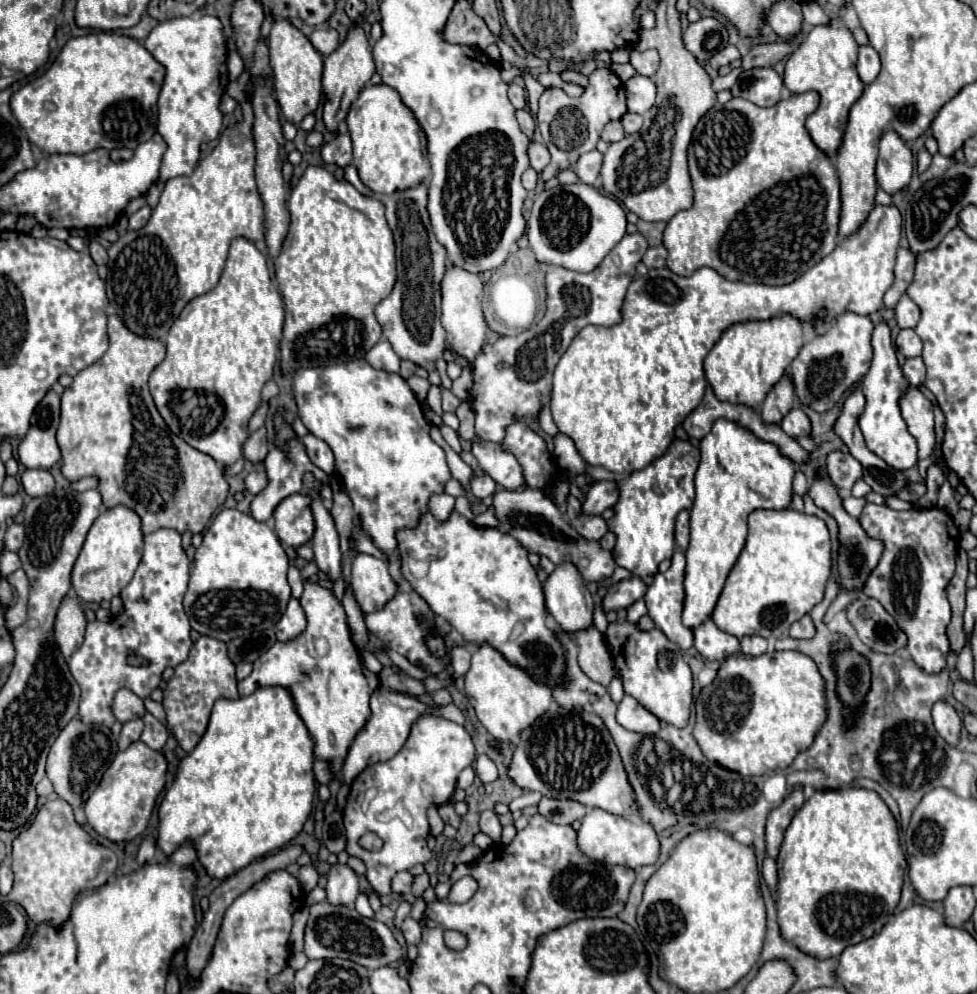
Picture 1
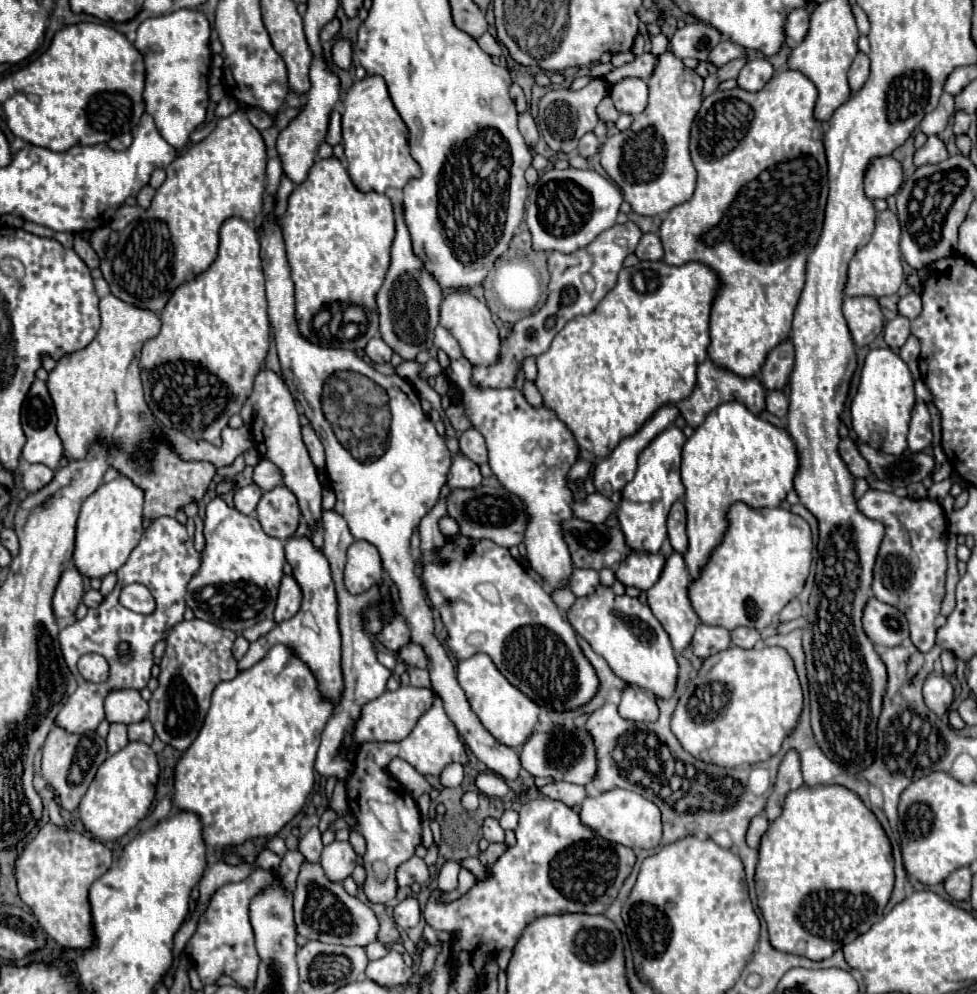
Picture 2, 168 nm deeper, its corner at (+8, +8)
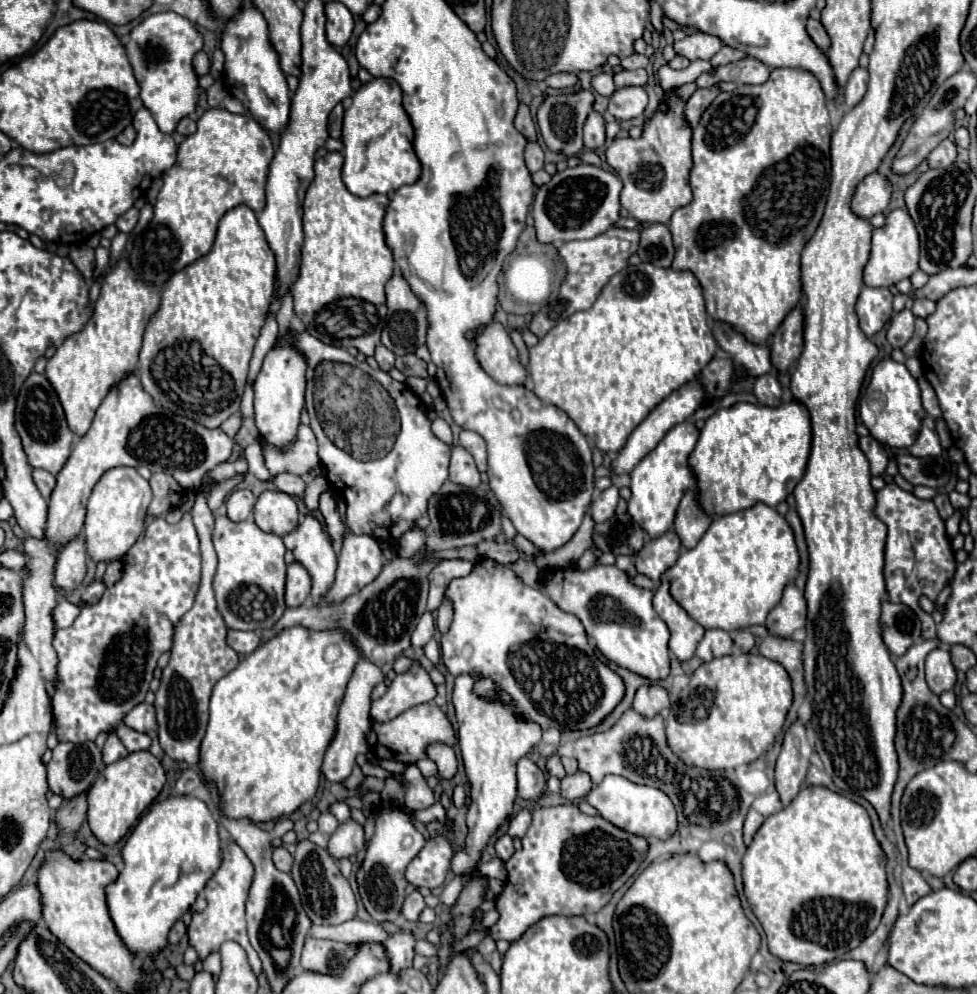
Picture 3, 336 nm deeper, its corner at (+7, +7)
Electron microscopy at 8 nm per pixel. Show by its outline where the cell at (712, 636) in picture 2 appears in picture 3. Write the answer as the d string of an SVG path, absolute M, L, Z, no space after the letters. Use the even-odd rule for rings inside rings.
M706 630L704 638L698 642L698 648L696 648L696 656L700 656L704 662L732 652L734 652L734 642L730 634L724 630Z

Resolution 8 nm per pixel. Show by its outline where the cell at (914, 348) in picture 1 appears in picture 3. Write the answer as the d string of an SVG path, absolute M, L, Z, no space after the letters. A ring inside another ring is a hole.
M902 310L892 318L888 326L888 342L894 348L904 348L912 334L914 334L914 314L910 310Z

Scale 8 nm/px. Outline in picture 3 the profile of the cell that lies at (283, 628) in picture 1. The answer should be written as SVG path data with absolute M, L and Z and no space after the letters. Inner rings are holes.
M292 562L288 566L288 578L286 578L286 604L288 606L300 606L308 600L308 594L312 590L312 578L308 570L300 562Z

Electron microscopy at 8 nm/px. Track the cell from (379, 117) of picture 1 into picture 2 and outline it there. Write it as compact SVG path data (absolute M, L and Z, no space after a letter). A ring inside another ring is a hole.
M367 75L365 79L353 83L343 99L343 107L345 107L345 111L343 111L343 147L345 147L345 157L349 163L347 169L349 169L349 175L351 175L357 189L385 193L387 187L401 189L403 185L407 185L409 179L419 177L419 173L421 173L419 163L409 153L407 127L391 103L391 97L387 93L387 85L385 85L383 77Z

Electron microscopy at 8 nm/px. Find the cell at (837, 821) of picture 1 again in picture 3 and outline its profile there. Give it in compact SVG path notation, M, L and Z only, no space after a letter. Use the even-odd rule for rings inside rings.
M824 786L802 788L786 808L764 820L742 858L744 896L766 932L770 952L784 962L818 966L856 948L880 924L888 894L884 864L884 852L860 804Z

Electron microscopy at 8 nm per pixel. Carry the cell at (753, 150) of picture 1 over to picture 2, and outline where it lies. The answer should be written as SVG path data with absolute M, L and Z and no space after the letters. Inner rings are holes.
M791 69L773 77L757 93L749 93L749 91L735 87L731 91L713 91L711 95L707 95L703 99L703 105L691 127L691 147L689 149L691 149L691 161L697 169L695 193L689 201L673 207L659 227L659 239L665 249L663 261L667 265L683 265L689 261L699 261L719 273L721 287L719 287L719 293L717 293L717 297L713 301L713 309L711 309L711 343L707 347L707 355L711 361L715 361L715 365L727 365L727 369L731 369L731 373L739 373L739 377L757 377L759 369L763 367L763 361L767 359L767 353L771 353L771 349L775 349L775 345L779 345L779 341L783 341L783 337L789 337L793 311L797 307L797 301L799 301L803 285L805 285L807 255L817 245L819 233L823 227L823 213L825 213L825 203L827 203L827 161L825 161L825 151L823 151L823 127L819 121L813 119L815 101L817 101L817 89L815 89L813 81L807 79L803 73L791 71Z

